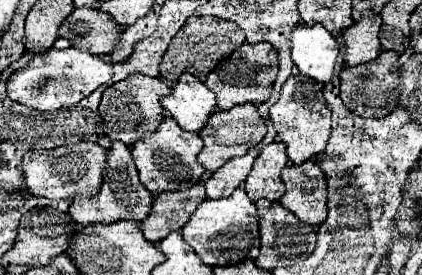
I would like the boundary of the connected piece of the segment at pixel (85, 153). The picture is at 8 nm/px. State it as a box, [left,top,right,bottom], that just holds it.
[22,142,106,200]

